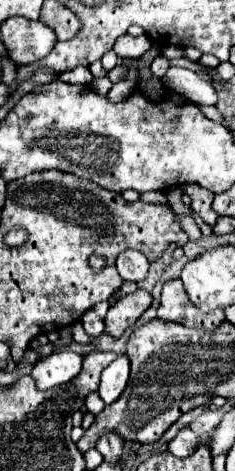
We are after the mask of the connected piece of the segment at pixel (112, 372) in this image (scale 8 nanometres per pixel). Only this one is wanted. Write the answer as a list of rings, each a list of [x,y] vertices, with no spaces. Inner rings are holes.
[[[128,354],[118,356],[112,364],[108,364],[102,372],[102,382],[98,388],[100,398],[104,400],[104,404],[112,404],[126,388],[128,382],[128,374],[130,374],[130,358]]]

